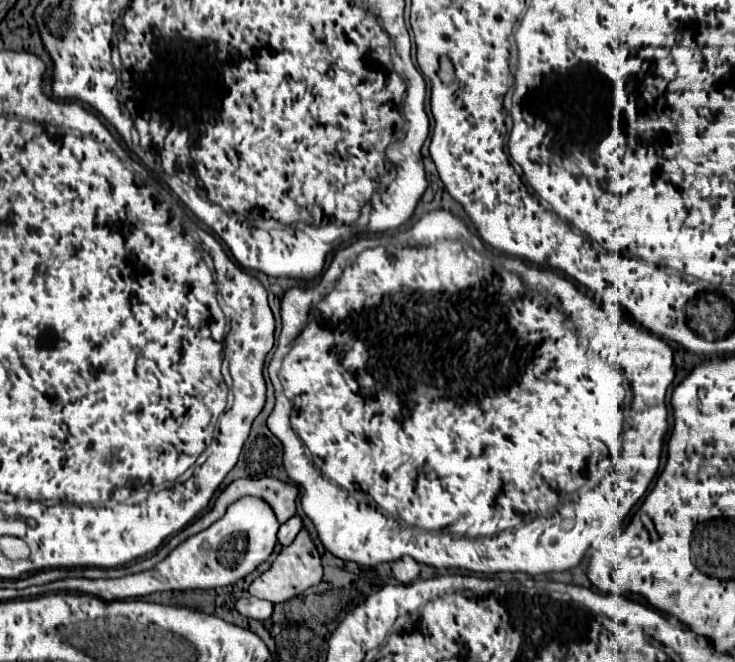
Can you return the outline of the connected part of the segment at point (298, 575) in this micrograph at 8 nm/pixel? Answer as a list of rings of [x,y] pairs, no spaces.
[[[303,529],[295,541],[287,547],[281,549],[281,553],[277,555],[277,559],[273,561],[273,565],[263,573],[259,575],[251,587],[249,587],[249,593],[259,597],[259,599],[267,599],[267,601],[273,601],[273,603],[285,603],[297,595],[301,595],[305,589],[309,587],[315,587],[319,585],[323,579],[323,565],[321,565],[321,555],[315,547],[315,543],[311,541],[309,537],[309,531]]]

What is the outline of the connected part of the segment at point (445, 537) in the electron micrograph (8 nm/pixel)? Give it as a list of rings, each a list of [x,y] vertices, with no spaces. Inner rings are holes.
[[[444,209],[424,215],[412,228],[417,228],[417,239],[413,239],[411,231],[403,231],[393,237],[377,239],[377,241],[385,241],[385,245],[373,243],[369,245],[369,249],[361,249],[361,253],[357,253],[357,257],[353,257],[353,261],[345,265],[345,273],[337,277],[335,289],[333,285],[327,285],[329,281],[323,277],[319,287],[315,289],[293,287],[285,293],[281,301],[283,329],[279,335],[275,355],[267,369],[271,383],[275,387],[277,401],[273,413],[267,419],[267,427],[283,443],[283,465],[291,481],[297,483],[301,489],[301,507],[305,515],[315,523],[327,551],[331,551],[339,559],[355,561],[365,567],[375,567],[385,561],[393,563],[403,555],[411,555],[419,563],[433,565],[437,569],[457,567],[483,575],[491,575],[499,571],[511,571],[511,573],[523,571],[523,573],[539,575],[549,571],[573,569],[583,559],[591,541],[604,535],[616,533],[618,536],[617,534],[622,533],[623,530],[613,531],[613,529],[623,525],[627,513],[645,495],[651,479],[659,469],[661,445],[667,433],[665,393],[675,377],[671,369],[673,351],[667,341],[649,333],[643,327],[637,327],[633,321],[629,323],[627,319],[621,319],[619,323],[615,319],[609,319],[589,297],[579,293],[575,285],[565,277],[551,271],[531,269],[519,259],[495,255],[495,251],[485,245],[476,233],[471,233],[460,218]],[[501,307],[509,307],[509,317],[503,319],[503,325],[501,325]],[[359,495],[363,495],[371,503],[361,505],[357,501]]]

